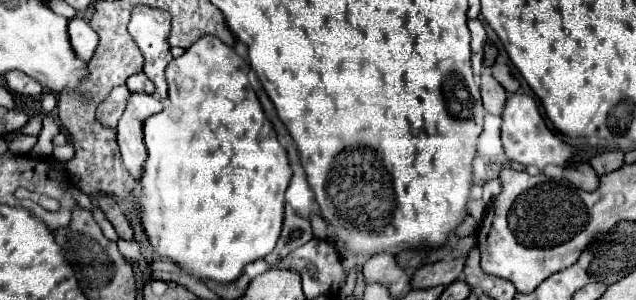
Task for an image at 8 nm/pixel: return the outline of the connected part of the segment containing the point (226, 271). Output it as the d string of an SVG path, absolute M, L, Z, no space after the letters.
M201 37L193 47L189 47L179 59L173 59L167 65L167 85L169 85L169 107L165 107L161 113L151 115L143 123L143 141L147 145L147 161L143 167L143 175L139 179L141 185L141 199L139 199L139 211L141 211L141 225L143 231L153 247L153 251L159 257L175 261L183 271L195 275L197 279L211 279L217 283L233 283L235 279L241 277L245 265L263 259L267 253L273 251L279 233L281 233L281 223L283 223L283 195L291 179L291 167L287 161L287 153L277 141L275 129L271 121L267 119L253 87L249 85L247 79L249 65L235 53L233 47L221 43L217 37Z

